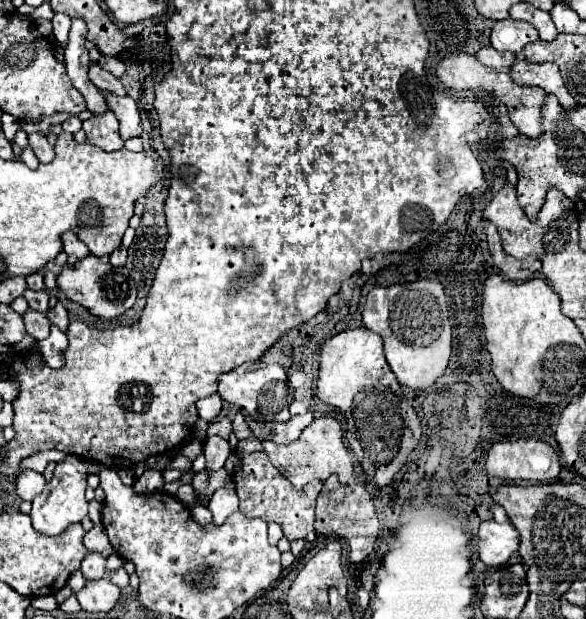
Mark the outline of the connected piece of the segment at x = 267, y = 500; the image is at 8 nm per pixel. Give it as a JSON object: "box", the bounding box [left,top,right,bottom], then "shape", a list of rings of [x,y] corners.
{"box":[233,452,323,542],"shape":[[[253,452],[243,458],[241,470],[233,474],[233,482],[239,496],[239,510],[247,518],[265,518],[265,522],[277,522],[283,528],[283,534],[289,542],[307,538],[309,532],[313,532],[315,522],[315,498],[321,492],[323,484],[319,480],[307,484],[303,490],[295,490],[291,482],[281,476],[281,472],[269,462],[265,452]]]}

